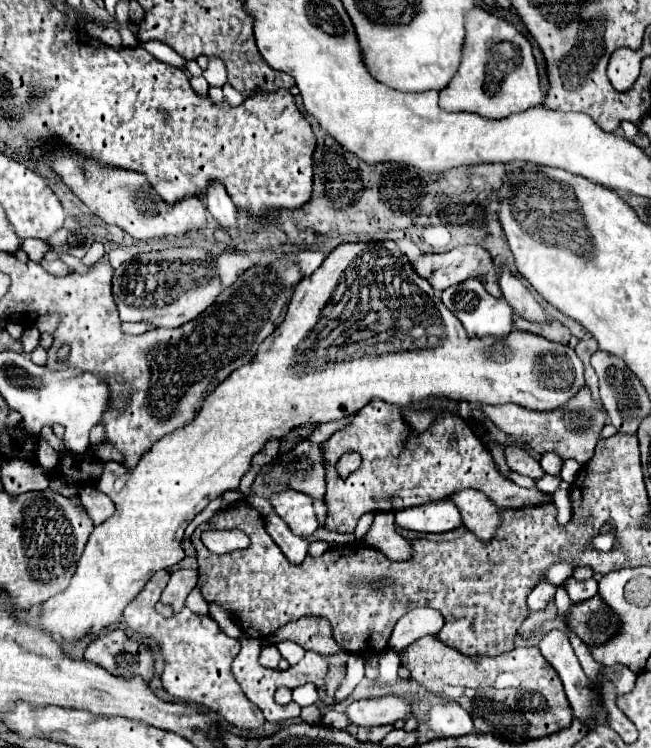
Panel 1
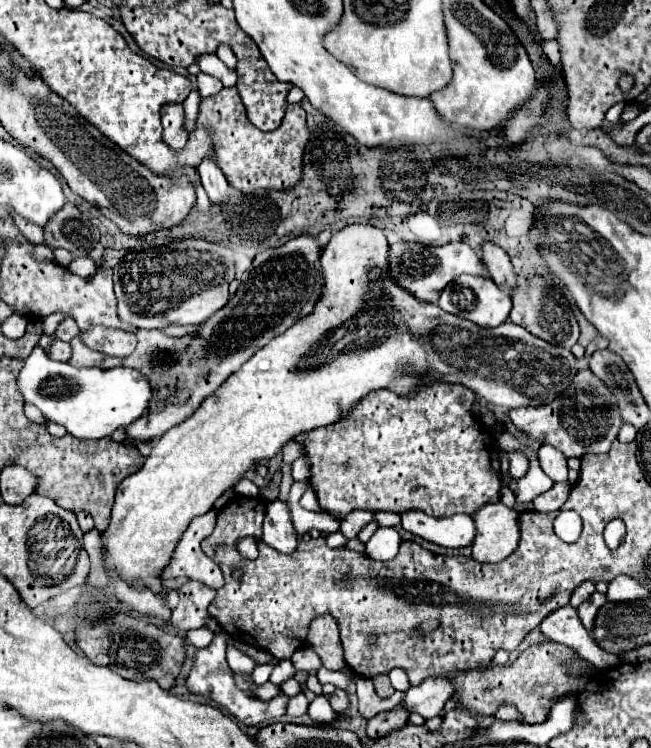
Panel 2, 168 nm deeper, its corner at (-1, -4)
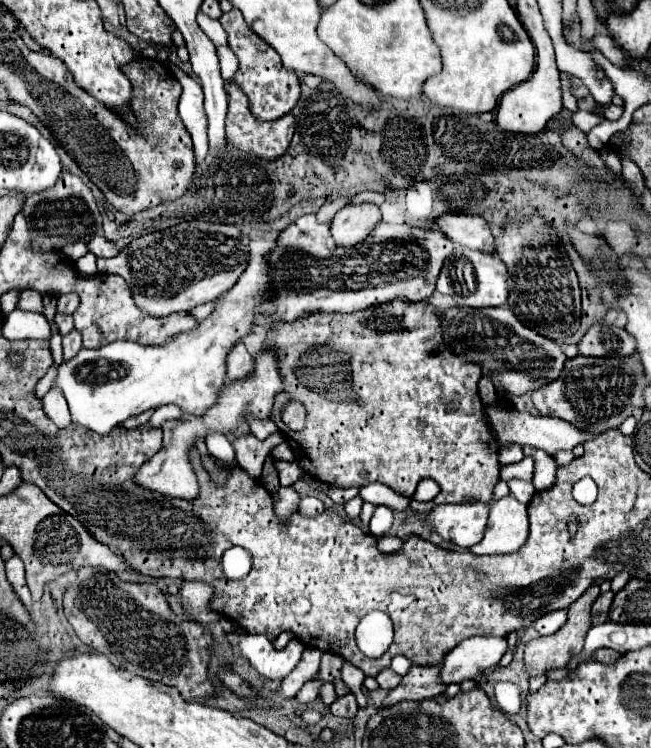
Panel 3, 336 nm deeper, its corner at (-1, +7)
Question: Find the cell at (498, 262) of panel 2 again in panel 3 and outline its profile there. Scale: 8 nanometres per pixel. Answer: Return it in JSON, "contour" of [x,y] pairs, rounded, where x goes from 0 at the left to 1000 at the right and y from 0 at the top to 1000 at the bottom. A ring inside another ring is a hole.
{"contour":[[[680,286],[677,291],[668,294],[680,310],[696,318],[699,324],[717,329],[717,332],[733,332],[739,337],[760,340],[760,318],[754,313],[751,299],[739,289],[702,289],[702,286]]]}

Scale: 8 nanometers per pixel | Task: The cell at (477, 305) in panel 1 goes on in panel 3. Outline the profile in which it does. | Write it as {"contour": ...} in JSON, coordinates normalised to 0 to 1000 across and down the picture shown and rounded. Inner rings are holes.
{"contour":[[[711,332],[708,340],[714,348],[727,353],[730,372],[733,372],[733,388],[711,398],[711,409],[724,412],[745,412],[745,409],[773,409],[779,406],[782,396],[782,380],[779,380],[779,358],[767,348],[767,342],[751,342],[736,334]]]}

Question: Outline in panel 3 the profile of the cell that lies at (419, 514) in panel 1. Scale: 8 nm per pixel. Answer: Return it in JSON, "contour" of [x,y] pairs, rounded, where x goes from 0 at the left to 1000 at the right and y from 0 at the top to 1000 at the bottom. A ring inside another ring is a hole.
{"contour":[[[674,674],[665,676],[650,698],[677,719],[720,733],[742,719],[751,690],[751,674]]]}

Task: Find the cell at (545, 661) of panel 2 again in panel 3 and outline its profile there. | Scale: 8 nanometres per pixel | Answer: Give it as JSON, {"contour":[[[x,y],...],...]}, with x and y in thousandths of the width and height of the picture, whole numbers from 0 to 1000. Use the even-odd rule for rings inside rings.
{"contour":[[[920,781],[905,783],[905,786],[874,810],[874,829],[871,829],[871,834],[868,834],[859,845],[853,845],[853,848],[846,848],[846,850],[828,850],[828,853],[822,853],[822,856],[816,856],[816,858],[806,861],[806,880],[803,880],[803,885],[806,885],[806,898],[810,898],[813,904],[831,904],[831,901],[837,901],[837,898],[843,898],[843,896],[868,893],[868,890],[874,888],[874,882],[892,872],[892,866],[896,866],[896,853],[899,853],[902,842],[908,840],[905,816],[908,816],[908,807],[914,805],[917,797],[920,797]]]}

